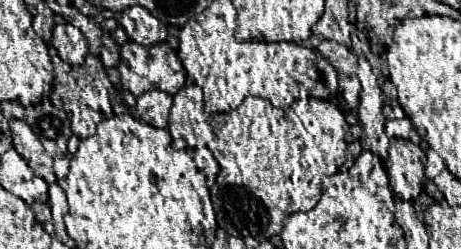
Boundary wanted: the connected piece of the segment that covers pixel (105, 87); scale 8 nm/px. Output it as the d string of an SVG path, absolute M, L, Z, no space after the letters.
M54 51L50 53L50 59L52 59L52 65L54 65L54 73L56 73L56 81L54 81L56 95L52 93L50 101L56 103L58 109L66 111L66 115L72 121L72 133L78 139L92 135L96 123L100 123L104 117L108 117L112 113L110 111L110 101L108 101L112 83L106 75L106 69L104 69L102 61L96 55L88 55L82 65L74 67L74 65L68 65L66 61L62 61Z

